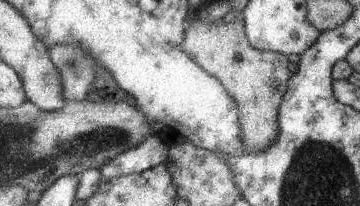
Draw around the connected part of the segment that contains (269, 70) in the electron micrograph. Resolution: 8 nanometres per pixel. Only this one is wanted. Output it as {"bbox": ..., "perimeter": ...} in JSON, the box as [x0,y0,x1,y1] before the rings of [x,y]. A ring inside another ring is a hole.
{"bbox":[182,18,290,153],"perimeter":[[[240,18],[233,21],[221,19],[214,23],[190,19],[183,36],[182,49],[204,72],[215,76],[235,100],[242,129],[242,153],[263,151],[264,147],[270,147],[278,139],[278,112],[290,78],[287,56],[255,49],[247,40],[246,26],[242,26]]]}

